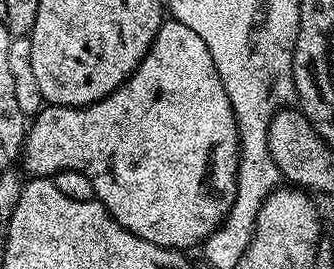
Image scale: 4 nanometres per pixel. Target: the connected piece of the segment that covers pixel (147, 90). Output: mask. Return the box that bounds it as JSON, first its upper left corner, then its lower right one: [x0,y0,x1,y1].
[21,21,239,249]

